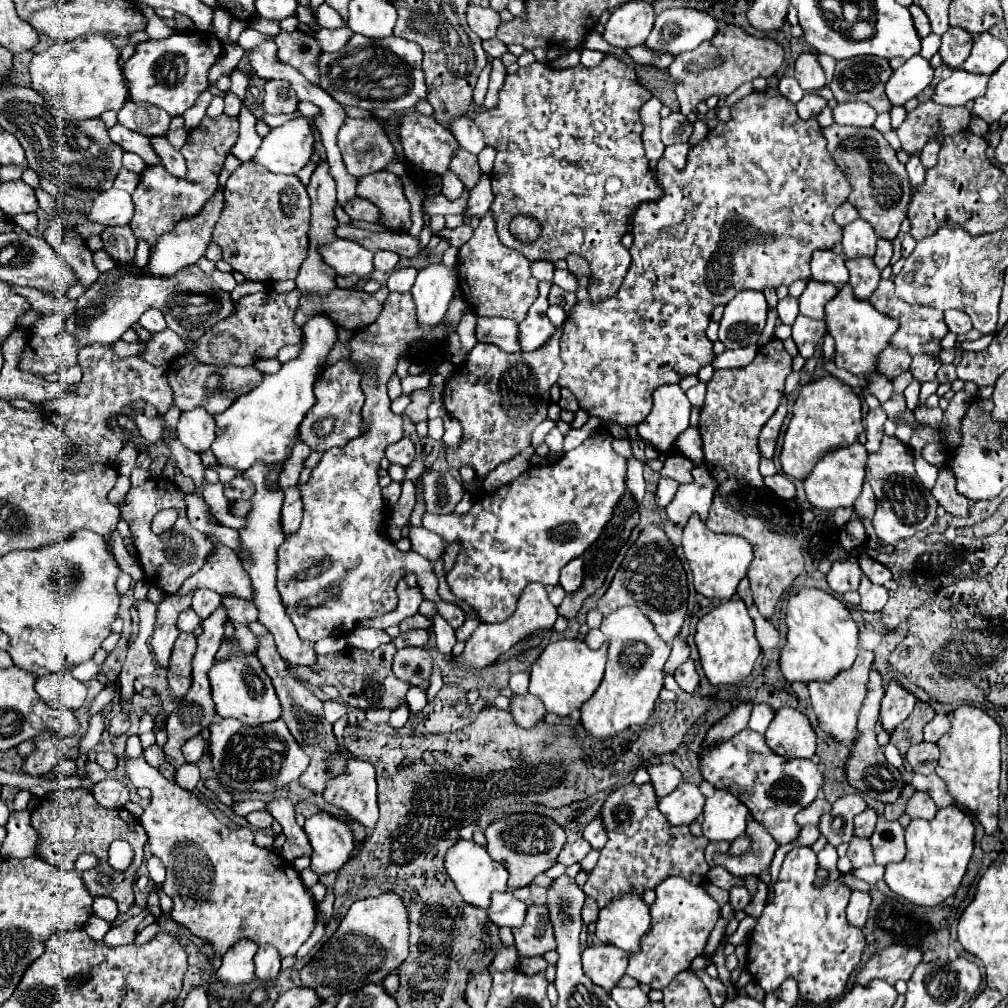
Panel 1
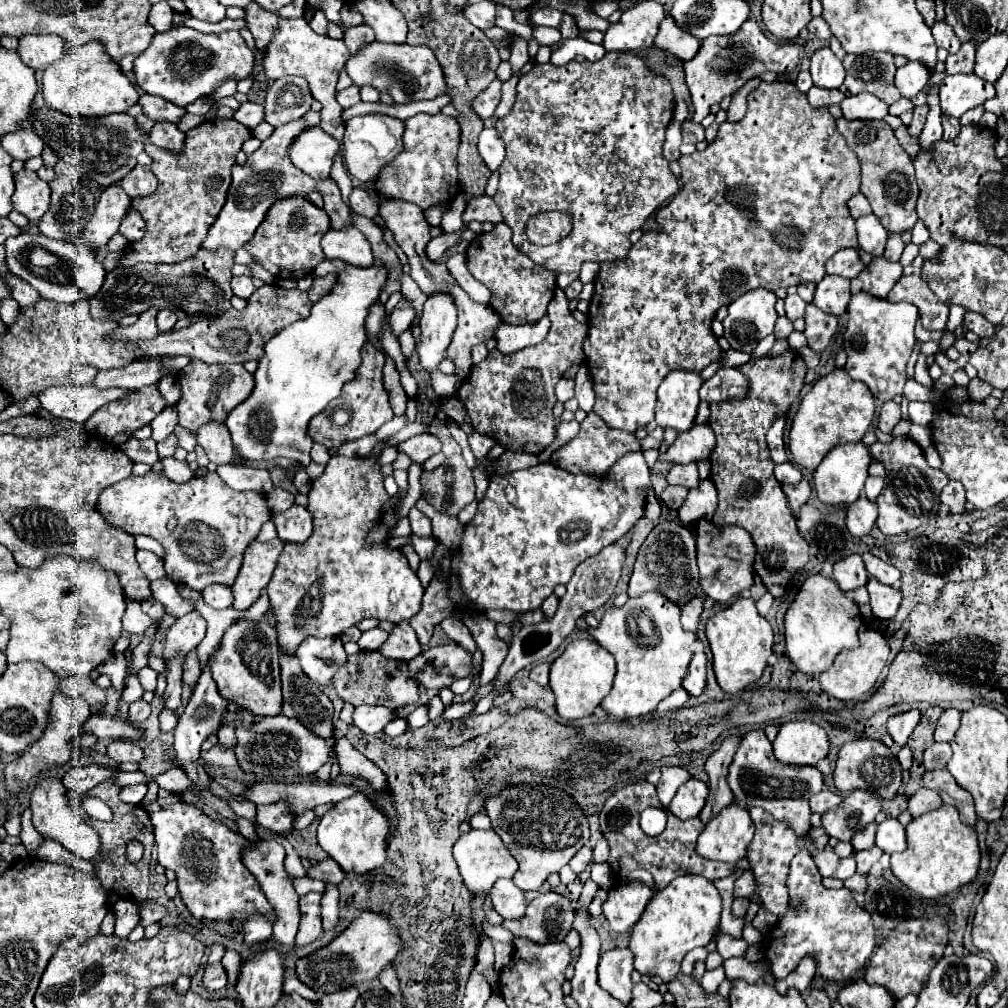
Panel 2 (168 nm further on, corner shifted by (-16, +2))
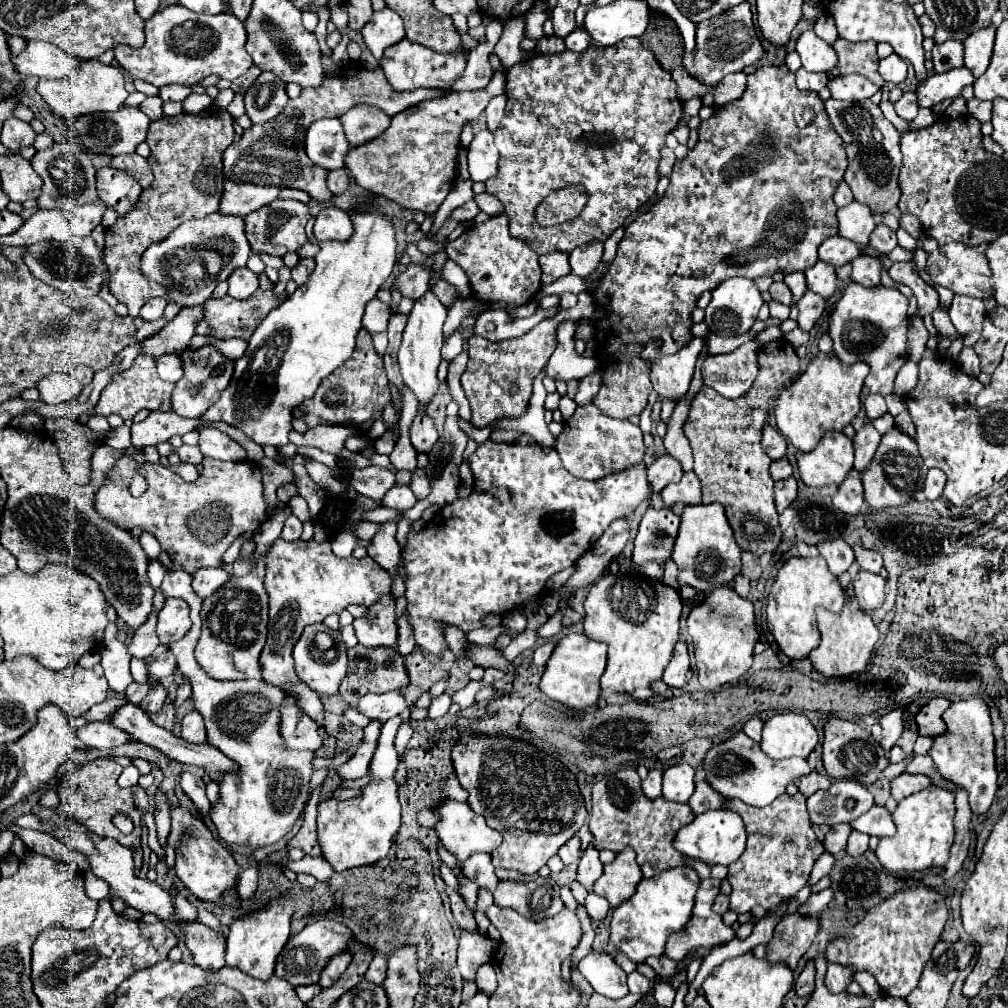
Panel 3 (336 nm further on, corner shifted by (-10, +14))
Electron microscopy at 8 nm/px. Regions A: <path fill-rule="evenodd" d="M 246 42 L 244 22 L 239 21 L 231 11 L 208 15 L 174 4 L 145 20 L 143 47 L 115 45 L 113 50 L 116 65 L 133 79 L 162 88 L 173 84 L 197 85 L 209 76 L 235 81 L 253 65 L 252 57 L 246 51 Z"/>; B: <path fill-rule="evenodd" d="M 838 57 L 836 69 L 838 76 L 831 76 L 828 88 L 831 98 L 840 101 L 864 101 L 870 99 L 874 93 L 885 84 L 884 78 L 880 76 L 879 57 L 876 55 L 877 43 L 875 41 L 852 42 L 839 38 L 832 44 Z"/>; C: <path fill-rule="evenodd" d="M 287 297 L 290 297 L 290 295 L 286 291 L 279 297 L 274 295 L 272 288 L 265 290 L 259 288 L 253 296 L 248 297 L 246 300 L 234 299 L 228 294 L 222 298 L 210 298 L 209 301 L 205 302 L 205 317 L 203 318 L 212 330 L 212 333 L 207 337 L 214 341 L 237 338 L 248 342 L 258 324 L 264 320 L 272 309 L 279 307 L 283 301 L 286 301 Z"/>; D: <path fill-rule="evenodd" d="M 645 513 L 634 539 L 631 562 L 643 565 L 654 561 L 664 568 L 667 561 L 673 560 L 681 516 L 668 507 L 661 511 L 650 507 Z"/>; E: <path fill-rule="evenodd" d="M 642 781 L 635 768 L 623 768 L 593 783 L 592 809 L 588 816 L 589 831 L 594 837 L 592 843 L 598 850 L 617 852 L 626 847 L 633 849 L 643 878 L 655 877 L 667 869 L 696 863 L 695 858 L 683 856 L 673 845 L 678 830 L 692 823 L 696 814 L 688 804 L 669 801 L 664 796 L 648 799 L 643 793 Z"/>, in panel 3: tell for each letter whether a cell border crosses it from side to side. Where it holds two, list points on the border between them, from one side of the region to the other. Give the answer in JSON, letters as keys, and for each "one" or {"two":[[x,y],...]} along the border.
{"A":"one","B":{"two":[[839,75],[862,74],[879,88]]},"C":"one","D":"one","E":"one"}

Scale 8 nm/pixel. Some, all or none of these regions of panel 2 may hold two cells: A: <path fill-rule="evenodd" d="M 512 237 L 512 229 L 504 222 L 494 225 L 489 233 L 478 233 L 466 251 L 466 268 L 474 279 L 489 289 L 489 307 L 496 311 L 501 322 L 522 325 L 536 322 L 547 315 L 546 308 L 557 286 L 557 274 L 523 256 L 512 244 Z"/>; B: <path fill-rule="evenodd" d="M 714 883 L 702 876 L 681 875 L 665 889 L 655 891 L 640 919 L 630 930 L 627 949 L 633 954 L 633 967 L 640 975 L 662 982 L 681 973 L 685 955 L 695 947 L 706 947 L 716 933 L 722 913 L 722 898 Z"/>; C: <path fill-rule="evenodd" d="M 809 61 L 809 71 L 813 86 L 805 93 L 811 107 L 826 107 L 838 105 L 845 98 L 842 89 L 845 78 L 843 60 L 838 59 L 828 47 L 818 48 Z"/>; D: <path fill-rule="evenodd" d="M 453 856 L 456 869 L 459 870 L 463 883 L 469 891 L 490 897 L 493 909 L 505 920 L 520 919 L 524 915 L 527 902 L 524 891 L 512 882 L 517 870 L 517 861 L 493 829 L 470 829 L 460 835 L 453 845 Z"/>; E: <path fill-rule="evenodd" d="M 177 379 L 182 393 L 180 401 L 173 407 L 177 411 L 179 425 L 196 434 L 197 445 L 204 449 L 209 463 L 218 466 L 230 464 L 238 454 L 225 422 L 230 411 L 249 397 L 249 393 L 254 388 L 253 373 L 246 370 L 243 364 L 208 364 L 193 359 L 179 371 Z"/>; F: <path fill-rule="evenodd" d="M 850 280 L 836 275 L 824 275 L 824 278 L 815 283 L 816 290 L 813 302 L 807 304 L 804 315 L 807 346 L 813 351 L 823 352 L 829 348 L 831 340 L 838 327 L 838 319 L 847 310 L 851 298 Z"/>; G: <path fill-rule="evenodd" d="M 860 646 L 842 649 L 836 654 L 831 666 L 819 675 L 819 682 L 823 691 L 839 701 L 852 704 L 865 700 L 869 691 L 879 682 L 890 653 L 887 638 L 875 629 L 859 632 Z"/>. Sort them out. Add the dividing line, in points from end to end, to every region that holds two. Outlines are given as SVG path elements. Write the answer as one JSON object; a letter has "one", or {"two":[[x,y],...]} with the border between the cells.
{"A":"one","B":"one","C":{"two":[[813,86],[827,88],[841,89]]},"D":{"two":[[511,879],[507,877],[498,878],[491,885],[487,894]]},"E":{"two":[[224,424],[220,421],[211,421],[205,423],[196,433]]},"F":{"two":[[813,301],[825,312],[838,316]]},"G":"one"}

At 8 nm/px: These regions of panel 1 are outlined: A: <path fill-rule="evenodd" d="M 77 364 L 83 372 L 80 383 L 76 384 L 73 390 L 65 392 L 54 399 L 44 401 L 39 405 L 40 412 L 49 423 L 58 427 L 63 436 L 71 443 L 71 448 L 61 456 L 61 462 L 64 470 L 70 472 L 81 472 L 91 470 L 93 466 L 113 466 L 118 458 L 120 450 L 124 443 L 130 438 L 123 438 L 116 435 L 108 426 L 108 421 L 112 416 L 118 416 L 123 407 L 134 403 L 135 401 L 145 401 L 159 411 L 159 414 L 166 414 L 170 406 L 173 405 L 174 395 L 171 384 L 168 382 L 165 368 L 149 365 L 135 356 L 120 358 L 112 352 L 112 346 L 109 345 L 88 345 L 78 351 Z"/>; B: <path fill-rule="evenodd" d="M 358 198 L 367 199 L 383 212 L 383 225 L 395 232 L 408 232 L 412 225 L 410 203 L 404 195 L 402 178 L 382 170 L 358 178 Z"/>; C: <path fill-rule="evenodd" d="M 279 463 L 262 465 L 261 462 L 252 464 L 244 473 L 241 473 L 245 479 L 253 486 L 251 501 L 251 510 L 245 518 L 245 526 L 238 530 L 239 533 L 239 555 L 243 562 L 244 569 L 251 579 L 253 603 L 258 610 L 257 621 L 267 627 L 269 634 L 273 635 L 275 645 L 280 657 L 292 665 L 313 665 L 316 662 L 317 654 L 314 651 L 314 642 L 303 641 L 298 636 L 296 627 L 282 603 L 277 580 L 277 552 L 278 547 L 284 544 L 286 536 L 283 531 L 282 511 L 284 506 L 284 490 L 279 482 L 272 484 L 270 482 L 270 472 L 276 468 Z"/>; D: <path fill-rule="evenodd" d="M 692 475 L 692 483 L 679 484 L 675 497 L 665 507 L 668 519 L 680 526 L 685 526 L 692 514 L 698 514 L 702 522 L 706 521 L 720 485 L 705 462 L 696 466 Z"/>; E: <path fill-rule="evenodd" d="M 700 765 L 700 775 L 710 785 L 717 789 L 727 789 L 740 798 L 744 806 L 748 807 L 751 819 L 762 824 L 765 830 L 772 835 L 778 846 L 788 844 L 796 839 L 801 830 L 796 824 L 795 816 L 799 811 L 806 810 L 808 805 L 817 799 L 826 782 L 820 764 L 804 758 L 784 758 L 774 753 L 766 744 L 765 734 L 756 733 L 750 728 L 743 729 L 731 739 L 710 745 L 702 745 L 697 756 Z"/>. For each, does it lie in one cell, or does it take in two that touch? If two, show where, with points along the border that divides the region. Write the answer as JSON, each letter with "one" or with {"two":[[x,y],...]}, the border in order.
{"A":"one","B":"one","C":"one","D":"one","E":"one"}

